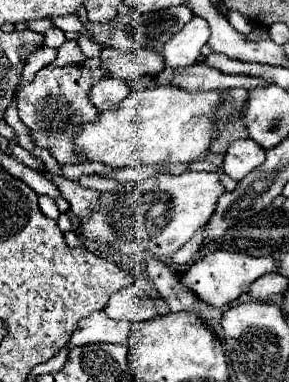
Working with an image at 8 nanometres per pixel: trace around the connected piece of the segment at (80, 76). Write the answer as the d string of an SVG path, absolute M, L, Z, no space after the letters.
M45 65L35 73L35 79L31 83L19 87L17 93L19 119L29 129L29 135L35 141L35 145L47 149L63 165L83 163L83 157L77 155L75 149L75 135L77 129L81 129L81 125L95 121L99 117L97 107L89 101L89 91L103 77L105 77L103 69L89 69L83 65L65 65L65 67Z

